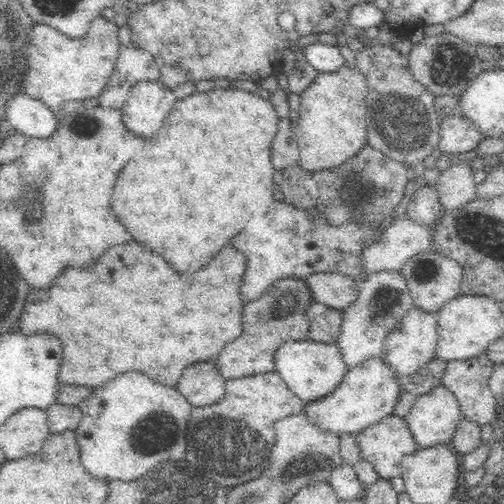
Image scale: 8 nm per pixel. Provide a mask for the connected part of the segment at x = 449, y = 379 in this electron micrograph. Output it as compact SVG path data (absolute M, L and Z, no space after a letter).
M488 354L448 361L442 383L450 387L462 407L462 416L478 421L481 425L495 419L495 399L490 391L490 378L495 362Z

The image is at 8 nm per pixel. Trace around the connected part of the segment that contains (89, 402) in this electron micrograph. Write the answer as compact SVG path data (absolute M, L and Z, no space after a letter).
M125 372L114 380L95 387L94 392L84 400L84 418L75 428L80 437L82 463L89 472L102 476L110 482L116 480L134 480L154 468L162 460L182 461L187 454L188 422L193 410L192 401L182 389L168 386L154 379L146 372Z

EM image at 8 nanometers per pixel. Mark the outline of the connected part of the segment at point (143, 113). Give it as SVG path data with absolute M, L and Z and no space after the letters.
M138 79L128 93L127 99L122 106L123 122L130 130L142 136L152 136L154 130L163 126L166 116L175 106L178 98L174 95L173 89L166 86L158 79Z

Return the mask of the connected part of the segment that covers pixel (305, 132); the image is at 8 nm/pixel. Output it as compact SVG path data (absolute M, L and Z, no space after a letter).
M346 64L338 72L318 74L318 78L295 98L295 106L299 113L296 117L295 132L295 141L299 150L298 163L306 172L336 169L360 154L360 150L368 145L367 84L358 68Z

